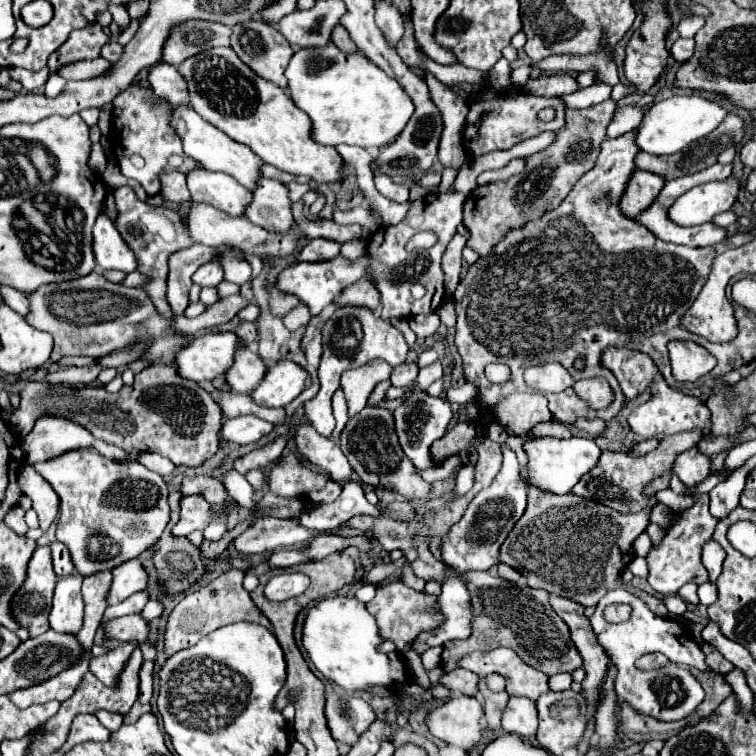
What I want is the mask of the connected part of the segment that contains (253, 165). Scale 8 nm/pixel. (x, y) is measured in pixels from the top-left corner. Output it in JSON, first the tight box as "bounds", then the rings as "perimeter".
{"bounds":[170,106,262,190],"perimeter":[[[172,106],[172,118],[170,118],[170,126],[178,132],[184,152],[186,156],[194,158],[196,162],[200,162],[204,168],[208,170],[216,170],[216,172],[224,172],[230,174],[232,178],[236,178],[242,186],[246,186],[248,190],[254,190],[256,180],[260,178],[258,168],[262,166],[262,160],[244,144],[234,142],[232,138],[228,138],[224,132],[220,132],[218,128],[214,128],[212,124],[208,124],[206,120],[202,120],[192,108],[188,106]]]}

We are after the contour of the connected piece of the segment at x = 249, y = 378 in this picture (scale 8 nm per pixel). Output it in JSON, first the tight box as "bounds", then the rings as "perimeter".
{"bounds":[226,348,266,394],"perimeter":[[[242,348],[238,356],[234,356],[234,364],[230,366],[230,372],[226,372],[226,384],[232,392],[246,394],[252,388],[258,386],[266,372],[266,366],[262,364],[260,356],[250,352],[248,348]]]}

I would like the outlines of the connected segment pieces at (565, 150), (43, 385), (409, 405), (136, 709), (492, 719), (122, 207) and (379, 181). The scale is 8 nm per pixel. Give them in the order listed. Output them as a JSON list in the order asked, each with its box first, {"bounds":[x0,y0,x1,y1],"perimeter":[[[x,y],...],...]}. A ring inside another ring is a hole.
[{"bounds":[464,104,616,256],"perimeter":[[[598,104],[586,110],[566,106],[566,124],[556,130],[554,142],[546,150],[528,156],[520,174],[474,188],[464,202],[464,226],[470,232],[468,246],[480,256],[488,256],[506,230],[518,228],[528,220],[554,210],[566,198],[574,182],[594,166],[600,144],[606,138],[606,128],[614,116],[614,108],[616,104]]]},{"bounds":[10,364,222,466],"perimeter":[[[166,364],[144,368],[136,374],[132,386],[122,386],[116,394],[106,392],[104,386],[62,386],[62,394],[48,396],[48,386],[48,382],[28,382],[20,392],[20,406],[10,418],[12,432],[18,440],[24,440],[30,428],[34,428],[34,420],[38,420],[38,416],[66,416],[66,420],[74,420],[82,428],[90,430],[98,440],[122,450],[132,448],[138,452],[156,452],[170,458],[176,466],[200,466],[218,450],[222,410],[210,392],[196,382],[180,378],[176,370]]]},{"bounds":[390,362,452,470],"perimeter":[[[410,362],[410,364],[400,364],[394,368],[392,376],[390,376],[390,382],[392,386],[396,388],[404,388],[408,398],[404,404],[400,404],[392,416],[394,416],[394,426],[396,426],[396,434],[398,434],[398,440],[402,444],[402,450],[404,454],[410,458],[410,462],[418,468],[418,470],[432,470],[432,468],[438,468],[442,466],[442,462],[436,462],[430,454],[430,446],[434,440],[442,438],[448,430],[448,424],[452,420],[452,408],[450,408],[450,402],[444,400],[444,398],[436,398],[436,396],[430,396],[426,390],[422,390],[418,384],[416,384],[416,378],[418,378],[418,364]]]},{"bounds":[124,702,150,724],"perimeter":[[[136,702],[134,706],[132,706],[132,710],[124,716],[124,724],[134,724],[144,712],[150,712],[150,708],[146,706],[146,704],[140,704],[140,702]]]},{"bounds":[478,678,510,730],"perimeter":[[[482,678],[478,682],[478,688],[480,688],[478,696],[484,704],[484,718],[488,722],[488,728],[496,730],[496,728],[500,728],[500,716],[502,716],[502,710],[510,696],[508,696],[508,692],[490,692]]]},{"bounds":[114,186,194,318],"perimeter":[[[124,186],[114,190],[114,200],[116,200],[116,210],[118,216],[114,220],[114,226],[118,228],[120,236],[126,240],[128,248],[134,252],[136,260],[138,260],[138,272],[148,276],[148,282],[142,284],[140,288],[144,292],[148,292],[150,300],[154,302],[156,310],[160,316],[166,318],[174,318],[174,312],[166,300],[166,280],[168,280],[168,258],[182,250],[182,248],[190,248],[194,244],[194,240],[190,238],[190,230],[186,224],[186,218],[182,218],[178,212],[170,210],[170,208],[152,208],[146,202],[140,202],[134,194],[132,188]],[[148,226],[156,226],[156,234],[148,230]]]},{"bounds":[374,176,408,202],"perimeter":[[[374,176],[374,182],[376,182],[376,188],[380,194],[384,194],[386,198],[390,200],[396,200],[396,202],[406,202],[408,200],[408,188],[402,186],[402,184],[394,184],[388,176]]]}]

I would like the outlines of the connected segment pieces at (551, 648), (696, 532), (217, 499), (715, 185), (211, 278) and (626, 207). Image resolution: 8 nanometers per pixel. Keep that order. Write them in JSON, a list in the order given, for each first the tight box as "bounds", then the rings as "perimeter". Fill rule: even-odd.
[{"bounds":[442,572,582,674],"perimeter":[[[468,572],[470,580],[468,590],[472,596],[474,610],[474,632],[468,640],[454,640],[444,644],[442,668],[450,672],[456,668],[458,658],[476,652],[476,650],[494,650],[494,648],[512,648],[526,664],[538,668],[544,674],[556,672],[574,672],[582,666],[582,658],[576,646],[570,640],[570,632],[564,620],[550,608],[548,592],[534,590],[526,584],[512,584],[502,580],[496,572]]]},{"bounds":[646,494,718,596],"perimeter":[[[694,494],[694,496],[696,496],[696,504],[690,510],[684,510],[682,514],[676,514],[674,524],[670,526],[670,530],[666,532],[666,536],[660,542],[660,548],[650,550],[648,556],[646,556],[646,562],[648,562],[648,568],[650,568],[648,582],[656,592],[660,592],[664,596],[676,594],[688,582],[704,584],[708,581],[708,572],[702,566],[700,556],[694,550],[690,550],[688,546],[700,546],[700,554],[702,554],[702,544],[712,538],[718,520],[708,510],[708,502],[710,502],[708,494]]]},{"bounds":[180,476,224,504],"perimeter":[[[196,476],[196,478],[184,478],[180,486],[182,494],[204,494],[208,502],[220,504],[224,500],[224,486],[212,478],[212,476]]]},{"bounds":[670,178,738,226],"perimeter":[[[728,178],[694,186],[670,206],[670,220],[678,226],[696,226],[710,222],[716,214],[730,210],[738,196],[738,182]]]},{"bounds":[192,262,224,286],"perimeter":[[[208,262],[208,264],[200,266],[192,276],[192,280],[200,286],[218,286],[222,282],[222,278],[224,278],[222,266],[218,262]]]},{"bounds":[620,170,664,218],"perimeter":[[[634,170],[630,180],[626,182],[626,192],[622,194],[622,200],[620,200],[622,214],[634,218],[642,210],[646,210],[654,202],[662,186],[664,186],[662,176],[644,172],[644,170]]]}]

